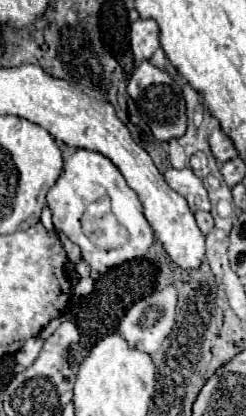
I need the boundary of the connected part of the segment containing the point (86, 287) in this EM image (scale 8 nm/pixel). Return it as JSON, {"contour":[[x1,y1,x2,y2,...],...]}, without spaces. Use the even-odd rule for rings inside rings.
{"contour":[[92,277,89,278,79,278,72,285,72,294,75,298,81,298,92,293,96,280]]}

